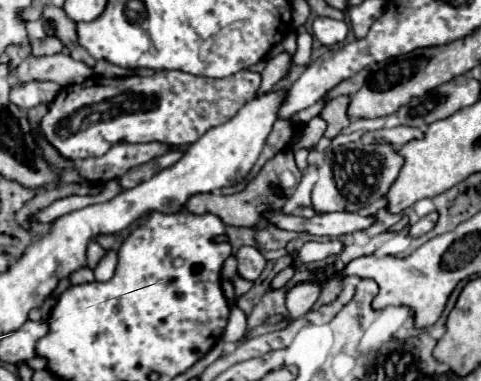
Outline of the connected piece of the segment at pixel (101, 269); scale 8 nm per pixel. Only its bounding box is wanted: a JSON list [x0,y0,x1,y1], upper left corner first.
[93,252,117,282]

